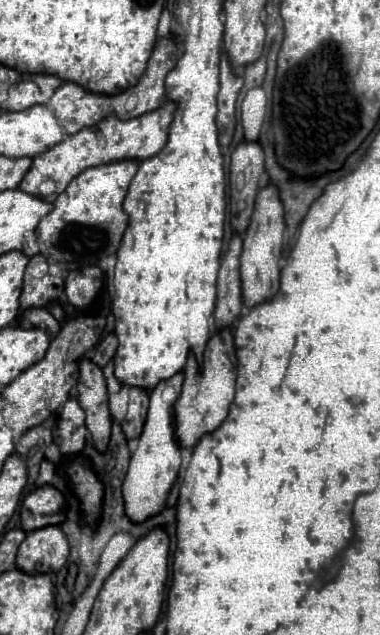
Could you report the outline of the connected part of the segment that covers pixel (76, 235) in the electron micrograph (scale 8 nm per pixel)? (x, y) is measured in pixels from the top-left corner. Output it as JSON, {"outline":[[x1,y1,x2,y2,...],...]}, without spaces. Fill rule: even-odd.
{"outline":[[117,160,87,168,71,180,67,190,53,202,53,210,39,222,37,236,41,252,49,254,53,262,63,264,85,264,85,258,99,262,101,258,115,254,129,224,129,216,123,210,123,200,137,168,137,160]]}

